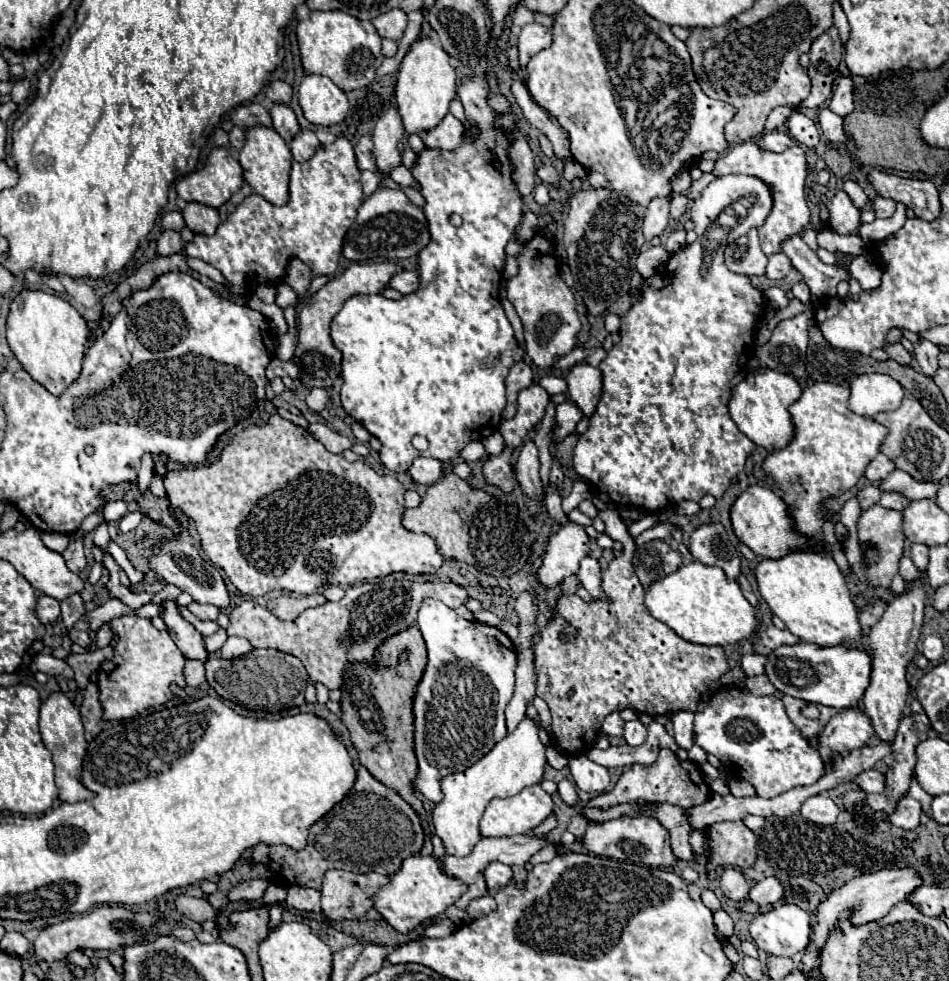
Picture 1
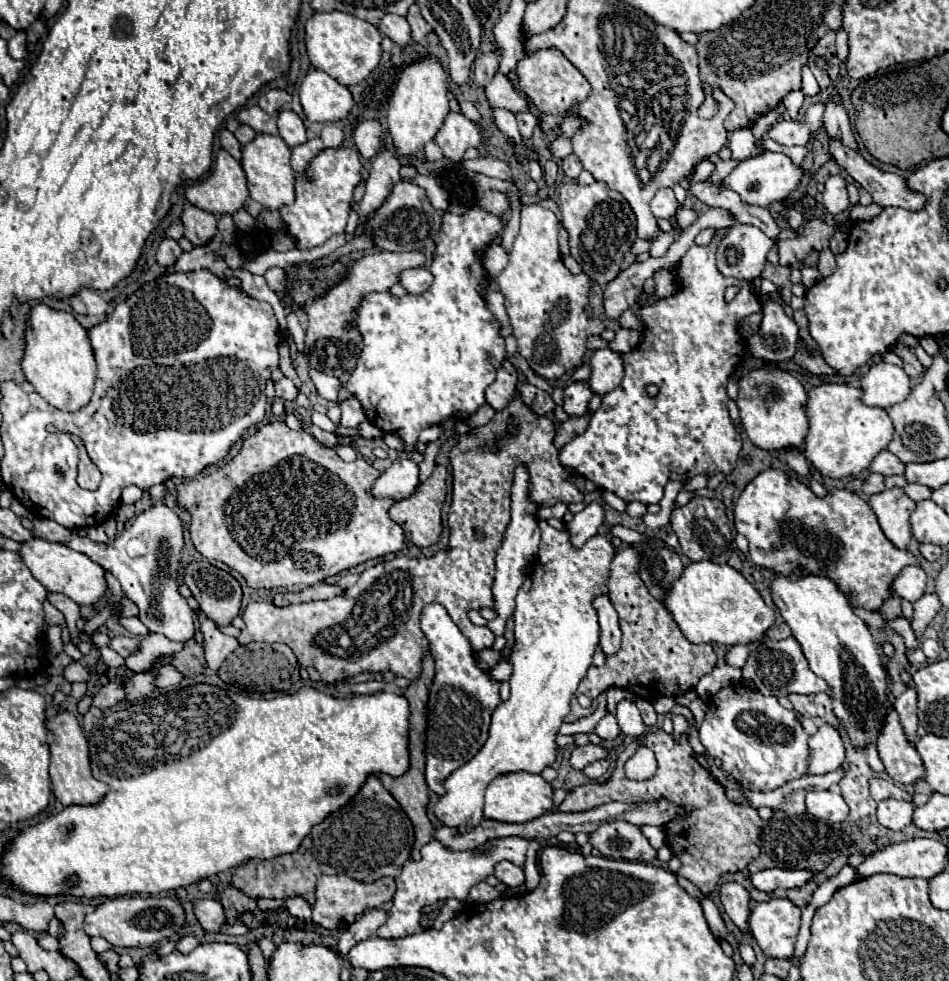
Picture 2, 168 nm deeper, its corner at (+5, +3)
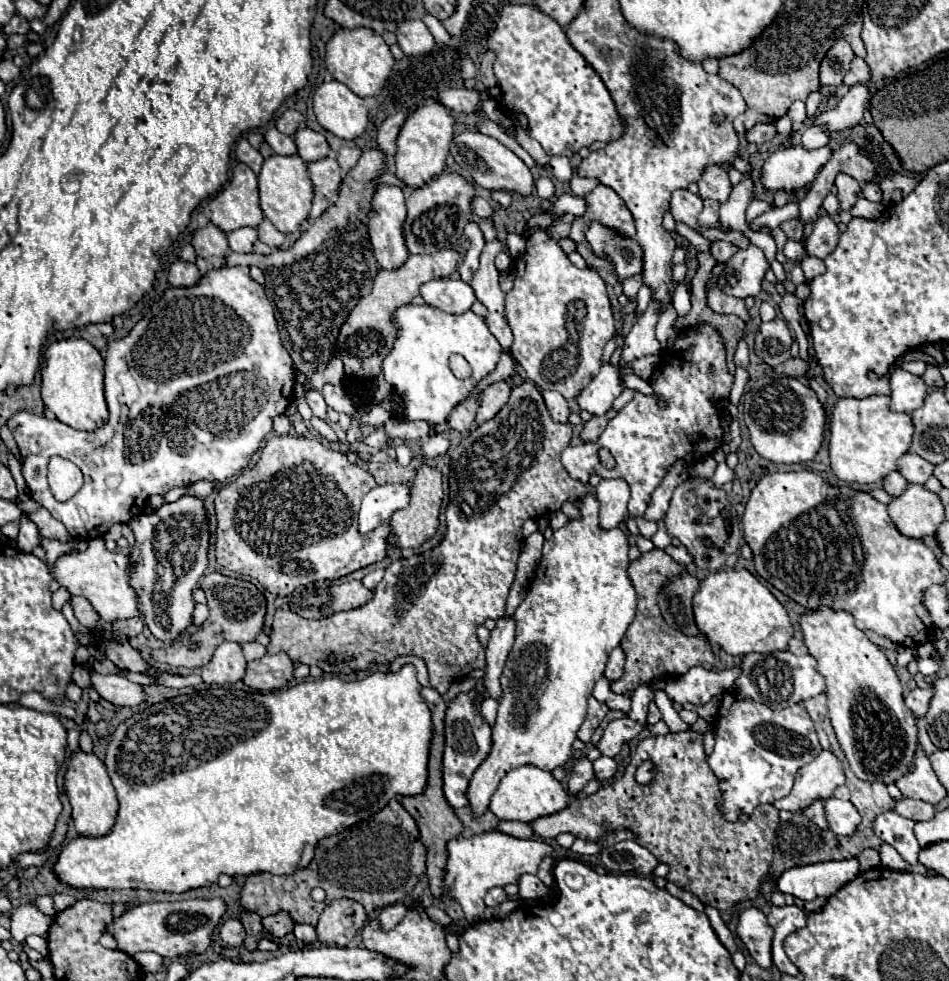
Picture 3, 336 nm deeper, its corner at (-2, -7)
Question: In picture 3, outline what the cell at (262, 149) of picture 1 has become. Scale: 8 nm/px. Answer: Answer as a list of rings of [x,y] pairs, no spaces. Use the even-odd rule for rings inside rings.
[[[273,154],[263,162],[259,174],[259,192],[261,192],[261,210],[265,218],[283,234],[299,234],[309,218],[313,204],[313,184],[307,176],[307,164],[299,156],[277,156]]]

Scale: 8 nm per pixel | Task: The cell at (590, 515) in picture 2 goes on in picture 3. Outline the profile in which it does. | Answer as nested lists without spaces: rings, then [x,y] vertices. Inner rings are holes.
[[[611,478],[601,480],[595,488],[595,496],[601,502],[601,526],[603,528],[617,528],[629,514],[627,514],[627,502],[629,502],[629,486],[625,480]]]

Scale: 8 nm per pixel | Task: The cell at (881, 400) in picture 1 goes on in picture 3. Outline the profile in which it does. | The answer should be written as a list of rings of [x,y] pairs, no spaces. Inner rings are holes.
[[[895,370],[891,374],[891,410],[911,414],[923,406],[927,396],[927,384],[921,376],[915,376],[905,370]]]

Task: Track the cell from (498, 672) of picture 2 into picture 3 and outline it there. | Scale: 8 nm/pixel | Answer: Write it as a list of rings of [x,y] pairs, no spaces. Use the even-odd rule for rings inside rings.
[[[485,698],[485,700],[481,702],[481,716],[483,716],[483,720],[485,720],[489,726],[493,726],[493,724],[495,724],[495,716],[497,716],[497,700]]]

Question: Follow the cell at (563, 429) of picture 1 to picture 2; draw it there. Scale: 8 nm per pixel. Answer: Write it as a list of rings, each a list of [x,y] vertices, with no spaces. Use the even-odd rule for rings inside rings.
[[[574,382],[570,386],[564,388],[564,412],[568,416],[582,416],[588,412],[588,402],[592,398],[592,392],[588,390],[588,386],[584,382]]]

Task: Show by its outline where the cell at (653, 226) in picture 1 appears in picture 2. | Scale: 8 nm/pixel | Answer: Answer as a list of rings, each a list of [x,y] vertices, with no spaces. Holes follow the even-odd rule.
[[[660,188],[660,190],[656,192],[656,196],[652,198],[650,208],[652,208],[652,214],[654,214],[658,220],[660,220],[660,218],[670,220],[670,218],[676,214],[676,210],[678,210],[678,202],[676,202],[676,198],[674,198],[672,188]]]

